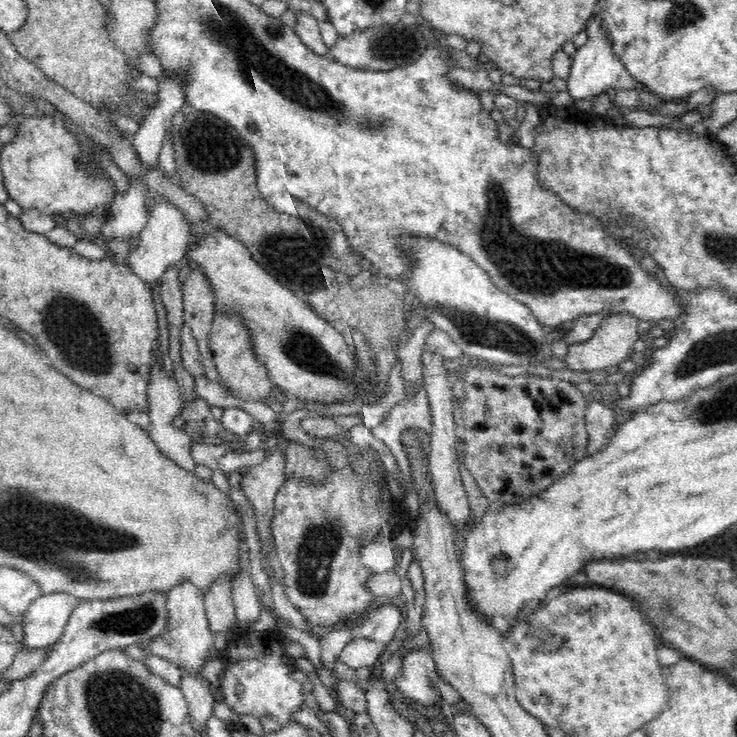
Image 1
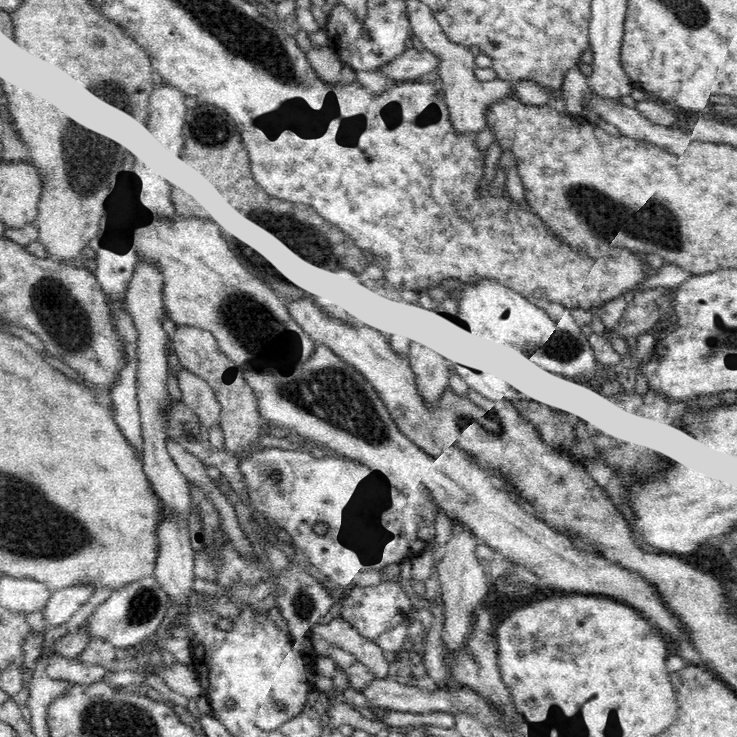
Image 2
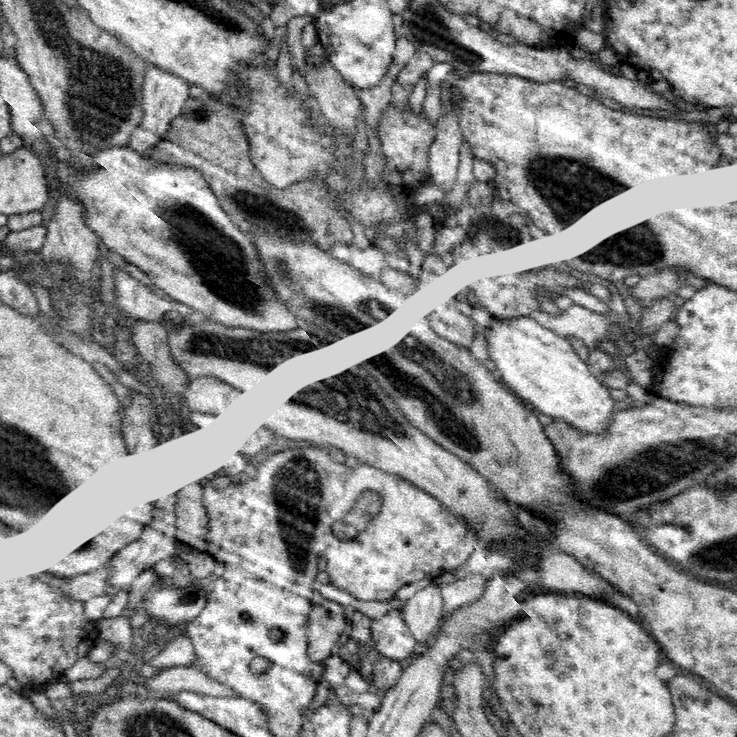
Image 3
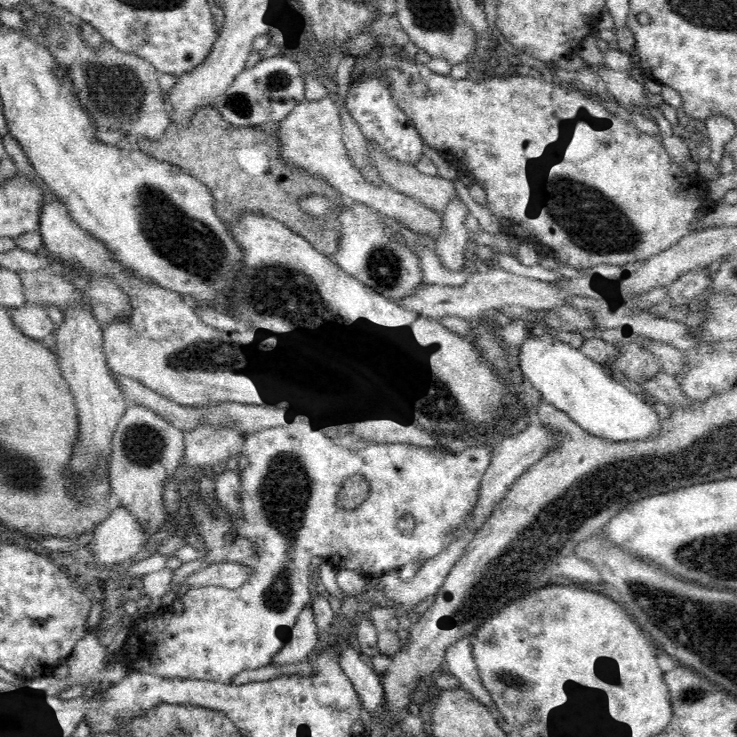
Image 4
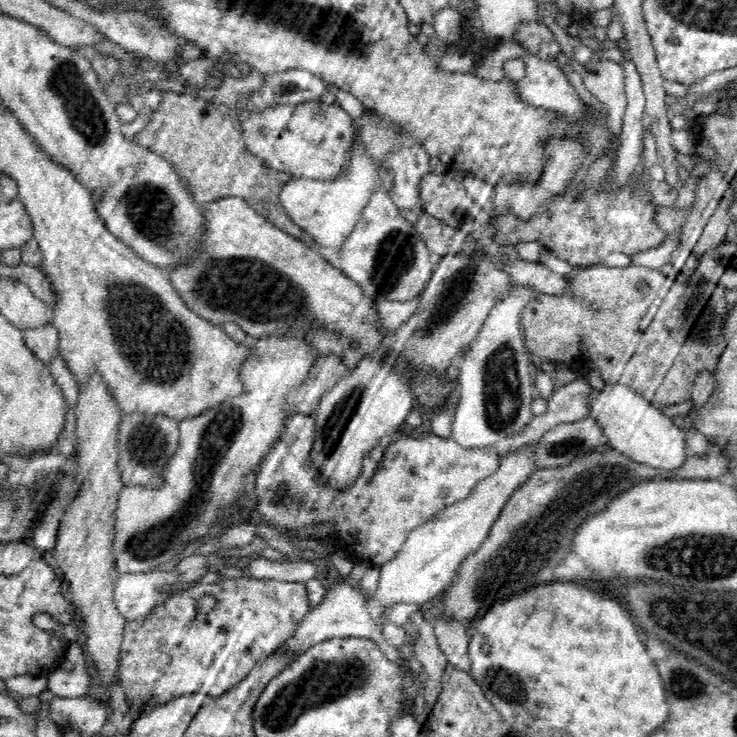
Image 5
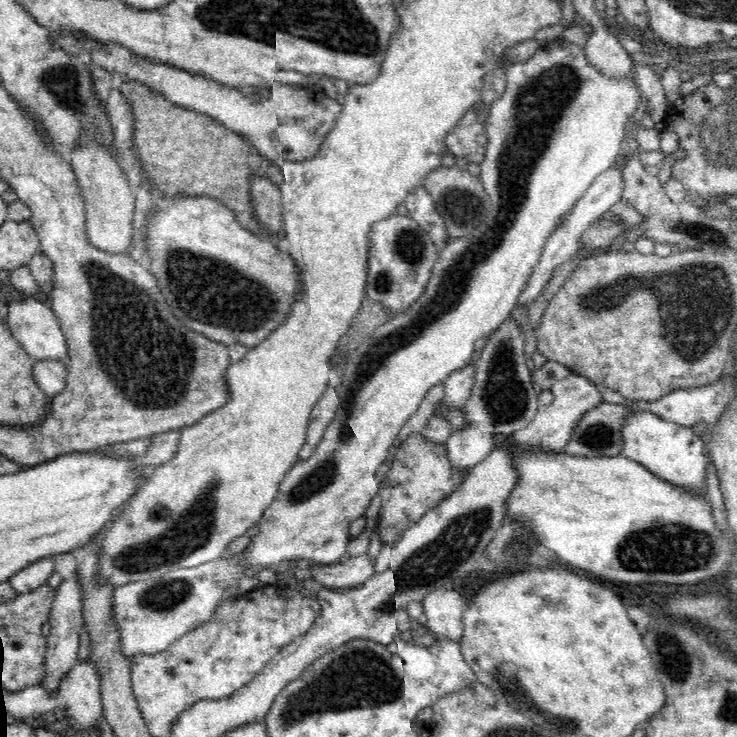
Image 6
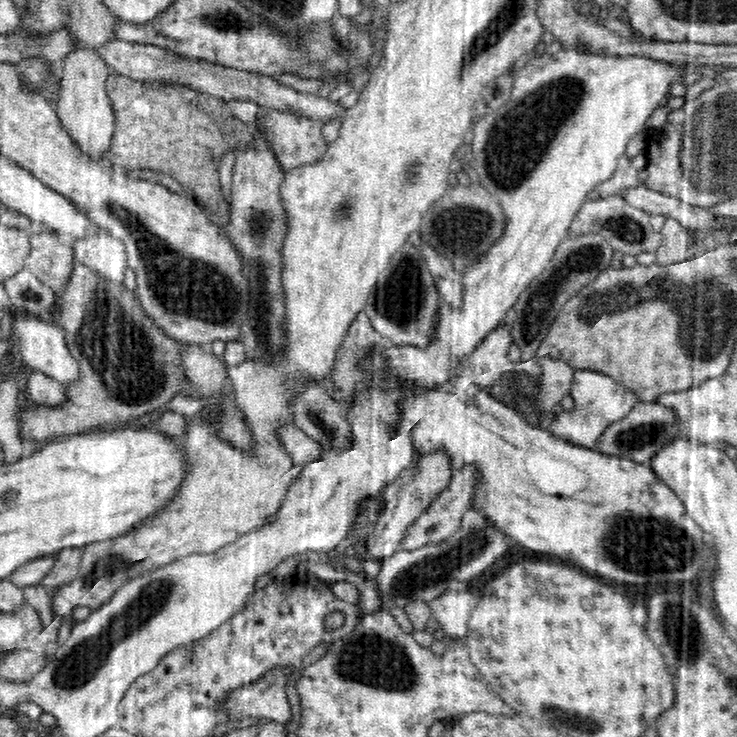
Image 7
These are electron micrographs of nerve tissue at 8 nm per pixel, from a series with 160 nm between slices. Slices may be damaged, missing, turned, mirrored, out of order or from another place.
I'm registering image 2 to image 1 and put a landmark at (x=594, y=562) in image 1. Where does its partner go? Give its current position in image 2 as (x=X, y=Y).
(x=599, y=573)

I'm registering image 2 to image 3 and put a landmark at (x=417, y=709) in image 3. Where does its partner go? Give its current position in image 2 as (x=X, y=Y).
(x=407, y=693)

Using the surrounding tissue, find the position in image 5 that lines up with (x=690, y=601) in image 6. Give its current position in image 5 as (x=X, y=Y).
(x=692, y=610)

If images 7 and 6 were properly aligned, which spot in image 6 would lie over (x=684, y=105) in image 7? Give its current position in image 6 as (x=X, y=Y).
(x=692, y=91)

